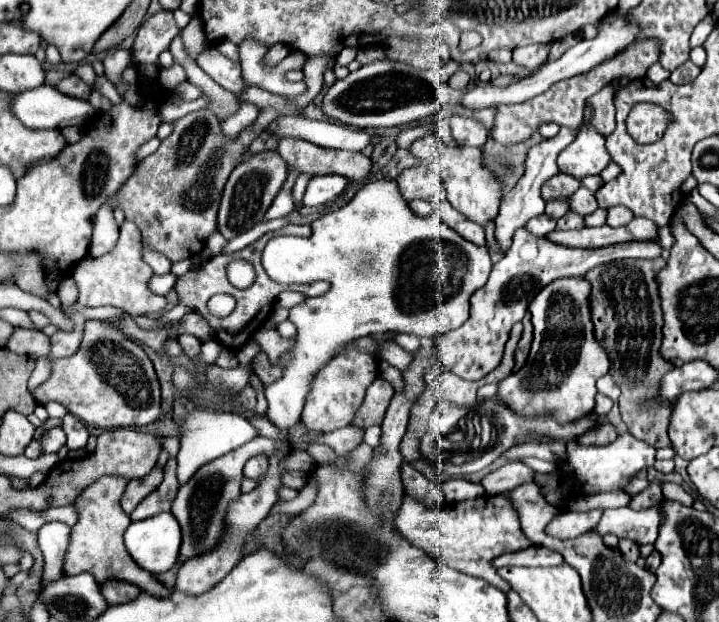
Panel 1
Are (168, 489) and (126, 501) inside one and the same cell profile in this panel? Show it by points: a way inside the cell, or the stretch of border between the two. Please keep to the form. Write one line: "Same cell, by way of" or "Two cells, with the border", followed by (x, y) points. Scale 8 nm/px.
Two cells, with the border (130, 514), (147, 495), (150, 495), (155, 489), (159, 488), (164, 478), (164, 466)

